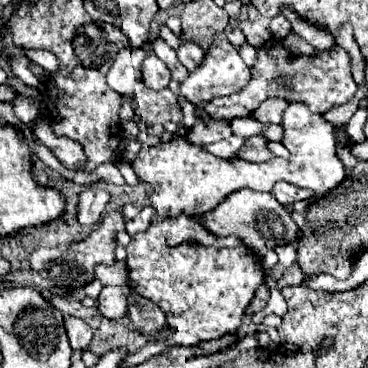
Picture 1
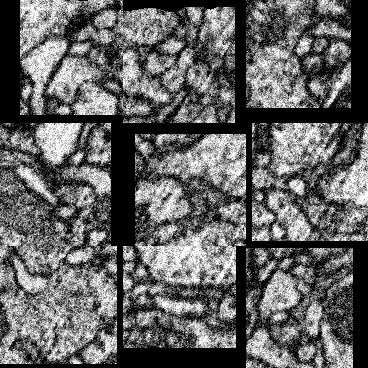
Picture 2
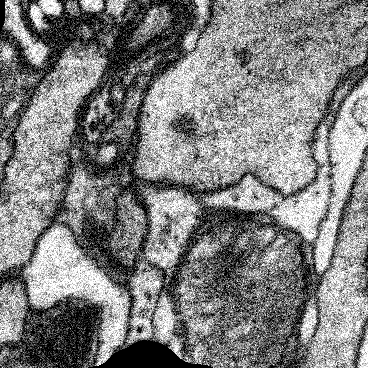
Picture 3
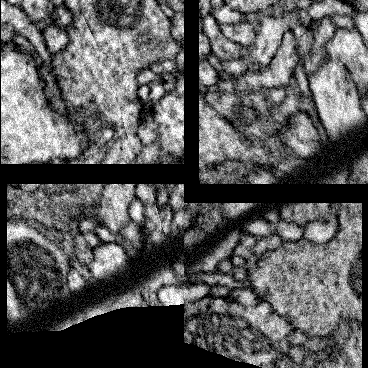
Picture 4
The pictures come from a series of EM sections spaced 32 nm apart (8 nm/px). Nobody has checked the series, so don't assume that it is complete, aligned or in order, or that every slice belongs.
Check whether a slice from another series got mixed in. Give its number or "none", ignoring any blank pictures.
3

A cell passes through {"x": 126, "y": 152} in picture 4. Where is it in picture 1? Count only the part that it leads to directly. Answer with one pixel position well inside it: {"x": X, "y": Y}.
{"x": 68, "y": 267}

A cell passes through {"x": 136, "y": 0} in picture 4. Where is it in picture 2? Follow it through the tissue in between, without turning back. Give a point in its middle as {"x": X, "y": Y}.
{"x": 305, "y": 127}

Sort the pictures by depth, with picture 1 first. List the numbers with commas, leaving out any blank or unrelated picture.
1, 2, 4

